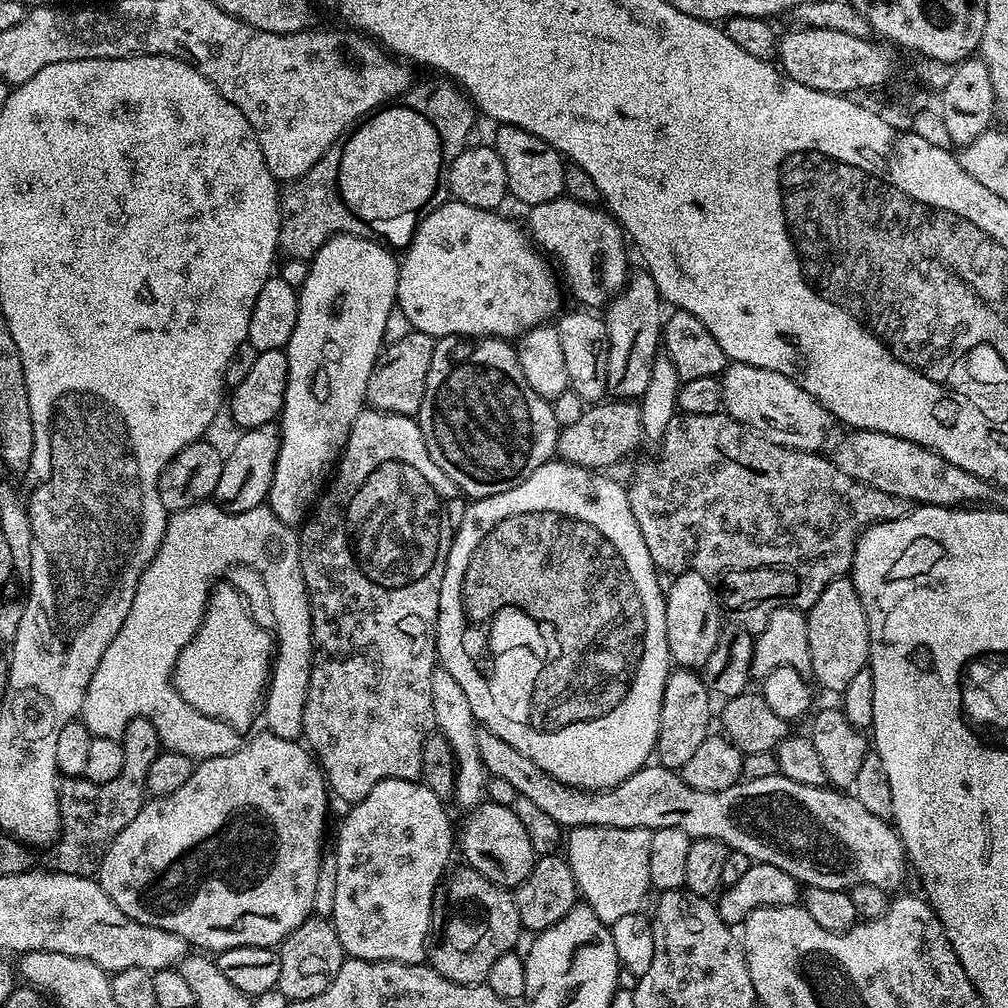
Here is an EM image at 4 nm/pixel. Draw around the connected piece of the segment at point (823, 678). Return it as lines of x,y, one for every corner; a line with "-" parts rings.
851,579
831,580
822,590
822,594
811,601
806,615
810,638
811,679
817,685
820,683
828,692
843,694
846,686
850,686
850,681
858,675
858,670
868,666
870,634
866,610
858,598
858,590
854,590

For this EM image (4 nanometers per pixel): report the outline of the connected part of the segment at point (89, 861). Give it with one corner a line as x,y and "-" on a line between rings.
147,727
136,728
124,733
124,765
122,774
105,784
95,784
83,778
68,778
59,785
60,789
60,835
54,845
56,851
55,871
92,876
97,871
106,850
130,826
138,810
146,803
146,770
150,762
162,750
160,739

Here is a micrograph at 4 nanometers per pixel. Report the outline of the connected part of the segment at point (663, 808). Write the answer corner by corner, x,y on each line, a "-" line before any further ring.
480,730
476,732
476,741
478,754
482,754
489,777
497,776
510,782
517,796
530,798
530,802
550,814
550,818
554,818
554,822
558,822
564,830
584,828
588,824
599,828
677,828
693,838
721,841
731,851
746,854
753,863
778,866
785,870
805,868
810,875
820,879
817,881
831,882
830,886
840,891
864,884
892,892
904,878
906,853
893,827
883,817
866,810
855,795
842,794
840,792
843,791
828,786
794,782
777,772
768,778
742,780
726,790
694,790
694,786
686,786
679,771
652,762
630,774
630,778
621,784
615,784
607,790
592,791
558,782
558,778
546,774
542,766
534,766
526,754
518,754
514,746
502,742
498,734

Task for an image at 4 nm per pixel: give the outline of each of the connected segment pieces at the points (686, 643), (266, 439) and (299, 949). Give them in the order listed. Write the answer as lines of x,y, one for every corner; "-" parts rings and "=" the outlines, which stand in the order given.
689,571
679,573
673,580
676,581
670,586
667,585
664,597
668,655
681,668
700,670
710,658
710,654
714,654
714,646
718,642
722,627
714,584
709,577
=
274,422
241,431
232,449
224,456
222,474
214,493
215,503
226,512
245,512
261,507
268,497
273,482
277,450
280,448
278,428
=
310,918
289,934
284,943
279,945
280,953
280,983
278,992
285,996
288,1002
314,998
314,994
322,994
326,986
338,974
344,965
346,953
342,942
338,942
338,934
331,923
324,918

